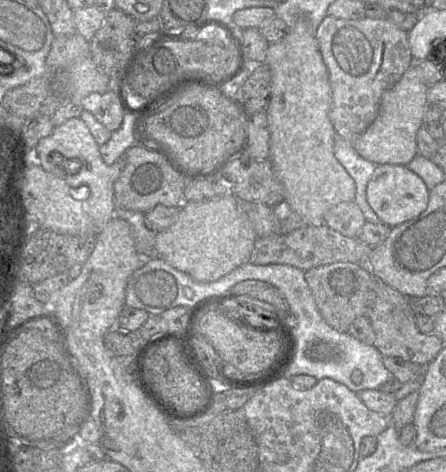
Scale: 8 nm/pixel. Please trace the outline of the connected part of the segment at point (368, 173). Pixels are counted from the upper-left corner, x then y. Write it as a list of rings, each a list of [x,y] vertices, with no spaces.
[[[335,129],[334,155],[343,165],[346,171],[354,179],[356,184],[355,202],[360,207],[366,221],[374,224],[383,224],[379,216],[367,202],[367,185],[377,165],[362,158],[353,148],[352,143],[347,142]]]

